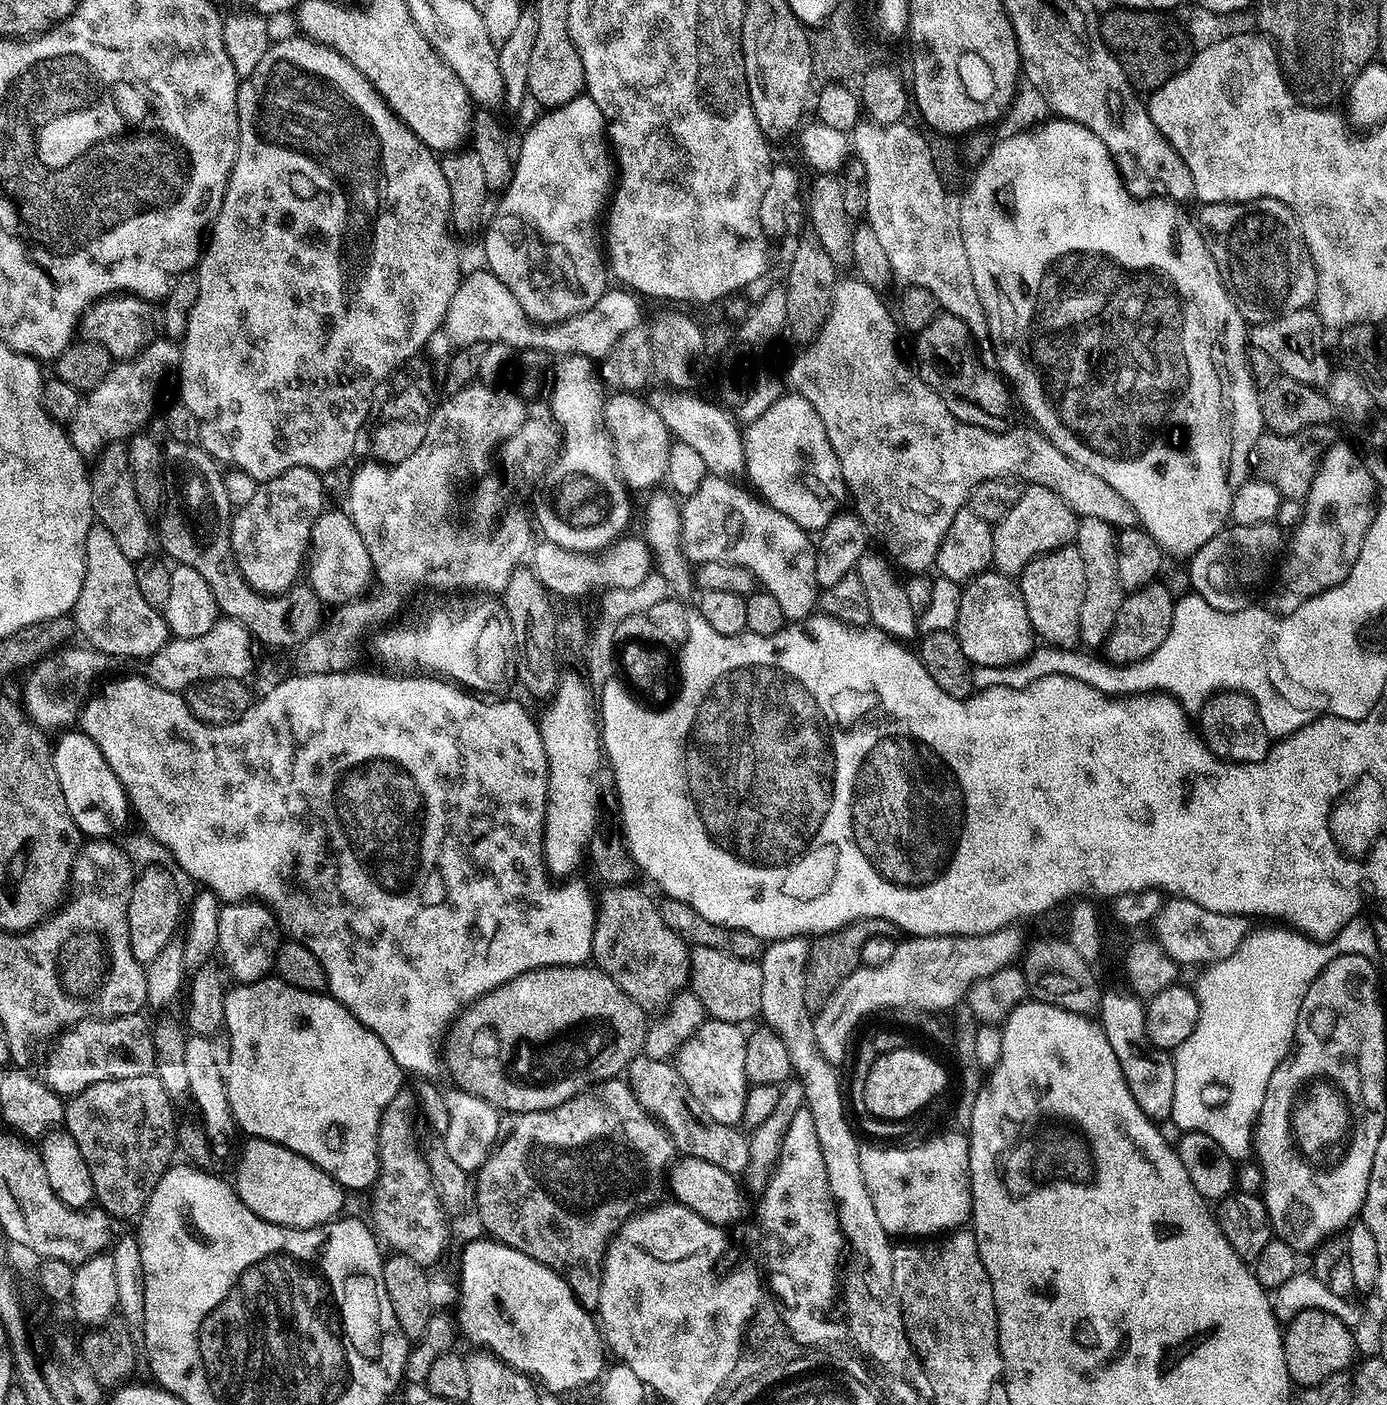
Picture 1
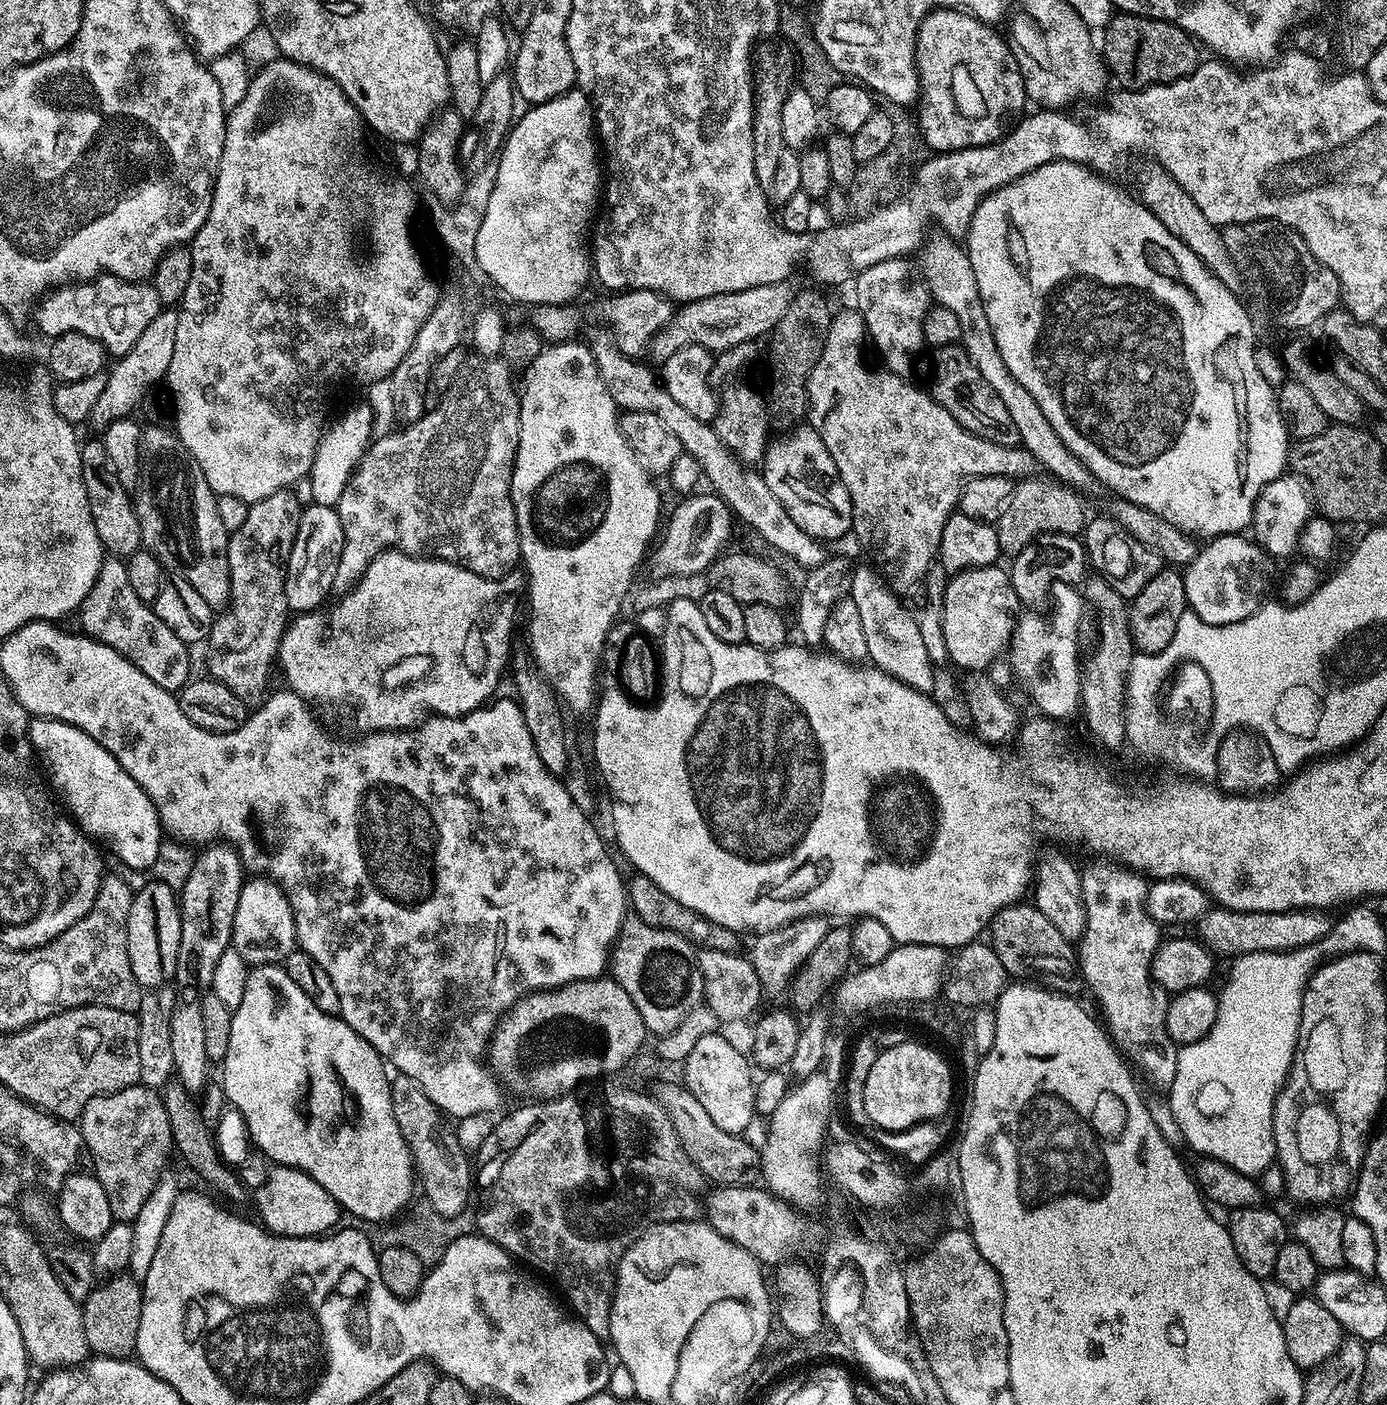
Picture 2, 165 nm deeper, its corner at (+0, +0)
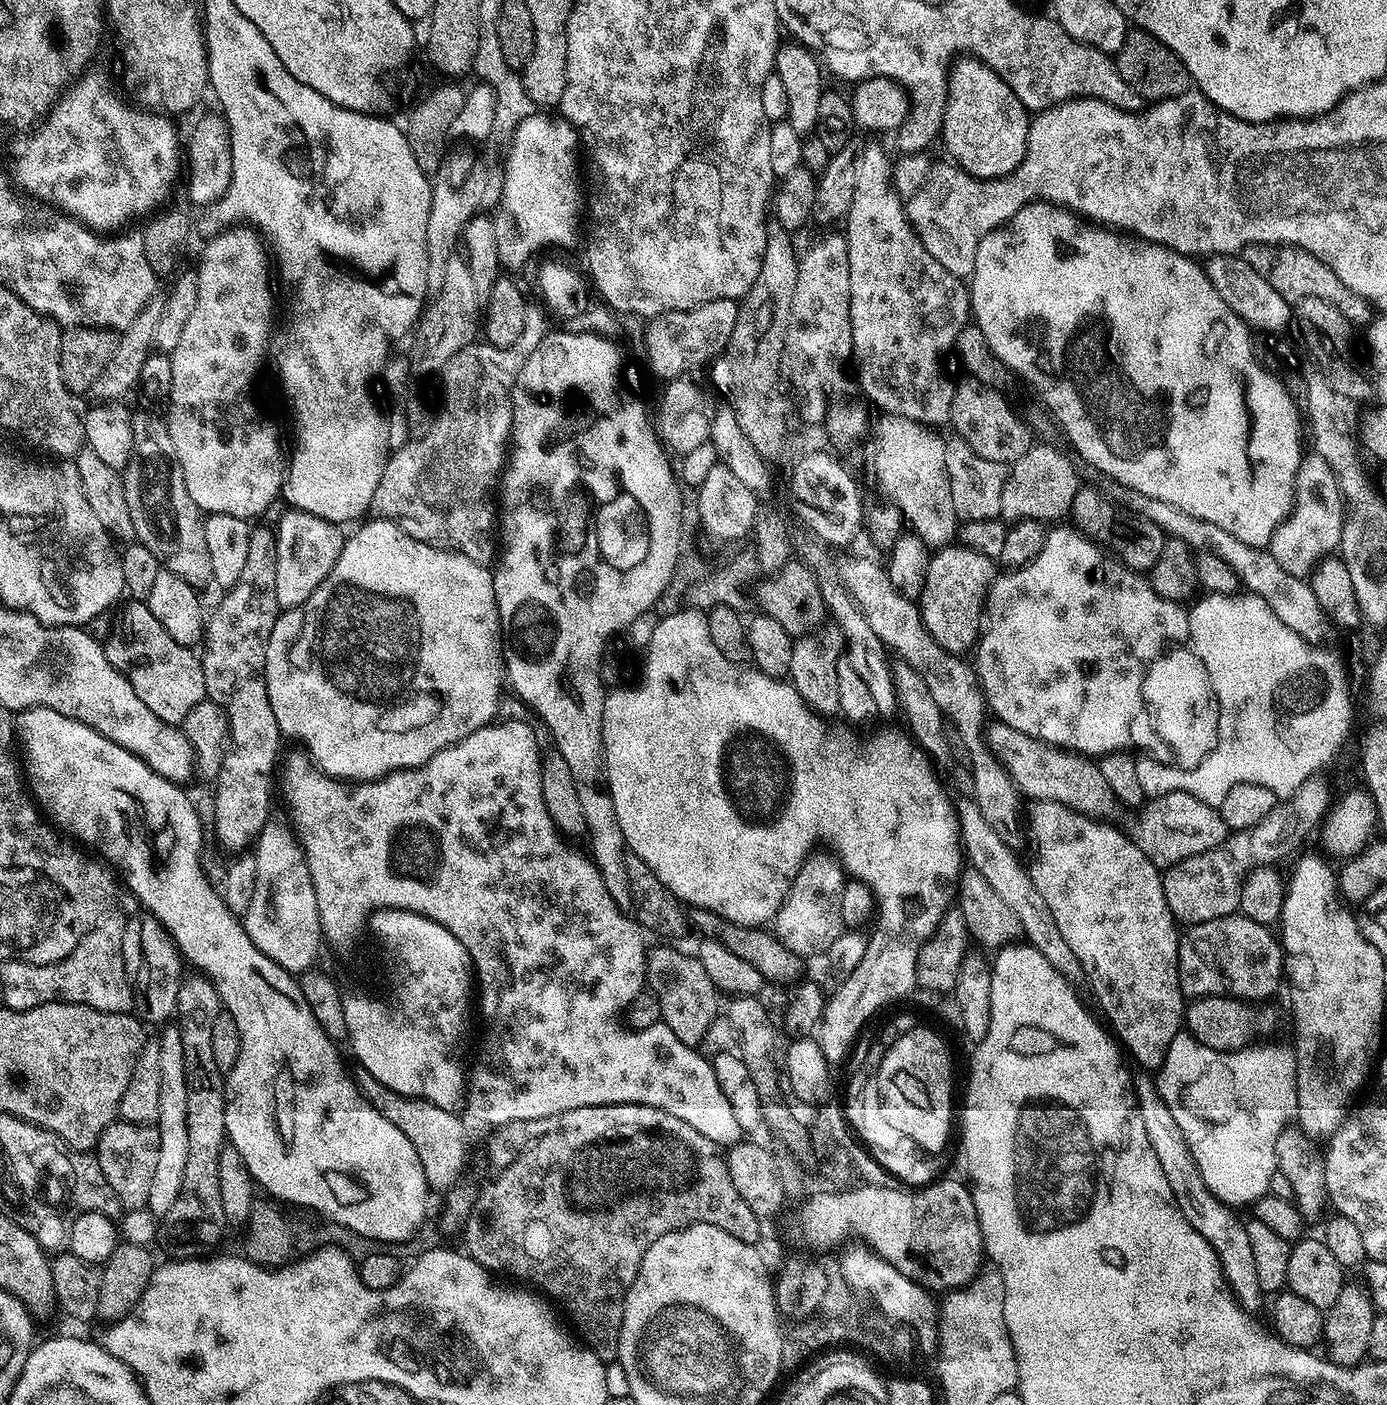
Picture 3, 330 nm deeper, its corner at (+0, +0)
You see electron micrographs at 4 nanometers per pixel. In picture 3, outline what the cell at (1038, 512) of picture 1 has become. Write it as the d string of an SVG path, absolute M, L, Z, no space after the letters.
M1033 443L1032 449L1018 458L1009 467L1008 481L1002 490L1002 506L999 515L1005 521L1060 520L1069 515L1074 494L1081 488L1082 480L1066 457L1056 449Z

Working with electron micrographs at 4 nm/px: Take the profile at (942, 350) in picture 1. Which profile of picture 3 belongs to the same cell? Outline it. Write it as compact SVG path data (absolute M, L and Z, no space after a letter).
M965 375L964 380L960 380L954 384L952 388L952 414L950 417L951 427L956 427L955 435L959 439L964 440L974 449L982 458L990 458L990 462L998 462L1011 466L1015 460L1022 458L1022 454L1026 454L1032 449L1034 440L1030 438L1030 434L1023 422L1016 417L1008 400L1000 392L995 392L995 387L975 380L973 376Z

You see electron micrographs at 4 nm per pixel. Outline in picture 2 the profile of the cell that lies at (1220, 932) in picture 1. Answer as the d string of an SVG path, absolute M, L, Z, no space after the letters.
M1213 907L1204 916L1203 939L1215 953L1293 952L1310 946L1330 934L1334 920L1323 908L1294 908L1290 912L1233 912L1230 908Z

